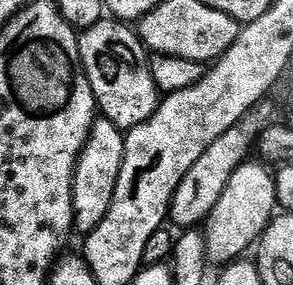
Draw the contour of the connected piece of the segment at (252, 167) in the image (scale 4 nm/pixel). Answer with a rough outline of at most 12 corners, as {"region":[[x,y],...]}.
{"region":[[248,160],[205,223],[208,263],[242,259],[276,217],[275,180]]}

